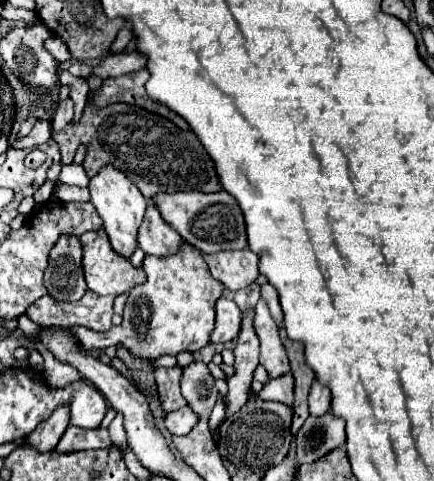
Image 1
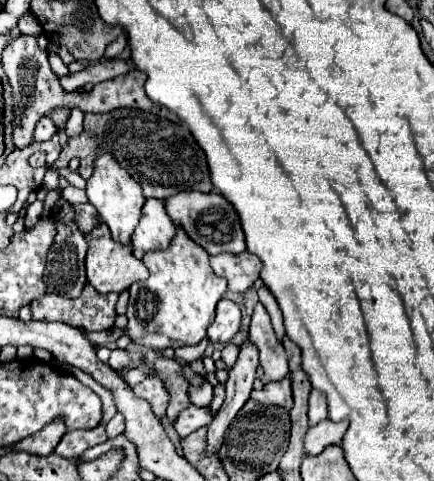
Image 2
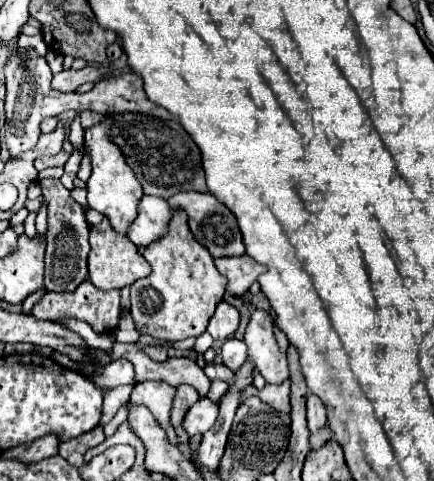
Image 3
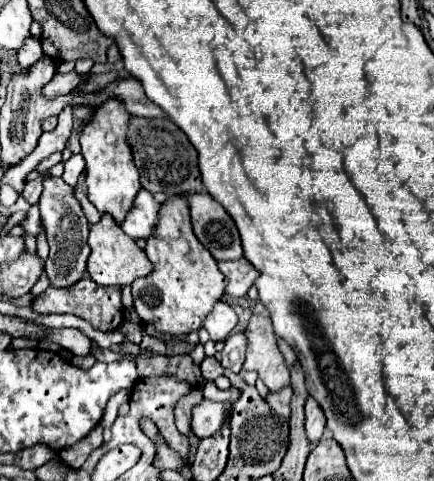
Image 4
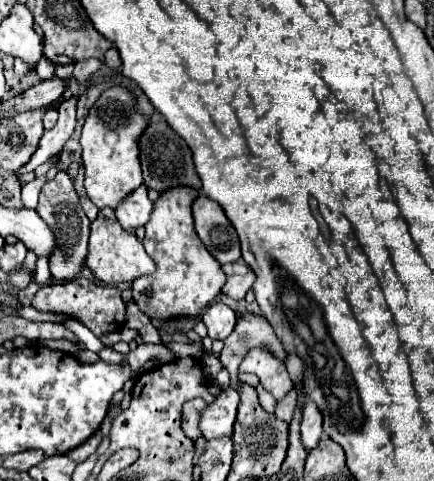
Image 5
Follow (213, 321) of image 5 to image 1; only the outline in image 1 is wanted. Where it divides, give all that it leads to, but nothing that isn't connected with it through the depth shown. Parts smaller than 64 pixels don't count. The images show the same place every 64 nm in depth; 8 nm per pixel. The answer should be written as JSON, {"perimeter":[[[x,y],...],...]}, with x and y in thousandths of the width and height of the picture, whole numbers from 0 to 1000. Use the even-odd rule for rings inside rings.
{"perimeter":[[[507,620],[498,628],[498,678],[493,678],[488,694],[484,694],[484,707],[493,715],[539,707],[548,699],[548,690],[553,690],[553,669],[558,669],[553,640],[535,624]]]}

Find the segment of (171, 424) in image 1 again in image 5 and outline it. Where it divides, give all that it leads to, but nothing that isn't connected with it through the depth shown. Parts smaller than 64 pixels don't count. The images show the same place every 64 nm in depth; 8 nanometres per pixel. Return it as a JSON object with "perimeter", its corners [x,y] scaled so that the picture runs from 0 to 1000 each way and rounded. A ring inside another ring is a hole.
{"perimeter":[[[535,807],[512,811],[512,819],[475,848],[470,865],[461,869],[465,906],[475,915],[512,911],[512,906],[535,911],[548,840],[553,840],[553,819],[544,811],[535,811]]]}

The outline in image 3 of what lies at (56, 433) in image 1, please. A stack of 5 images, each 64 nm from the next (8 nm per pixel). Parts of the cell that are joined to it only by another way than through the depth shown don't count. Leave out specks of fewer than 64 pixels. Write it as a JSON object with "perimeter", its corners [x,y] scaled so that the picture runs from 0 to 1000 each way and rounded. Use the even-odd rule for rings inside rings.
{"perimeter":[[[106,906],[97,915],[78,915],[74,923],[46,927],[37,936],[41,936],[37,956],[51,956],[51,965],[88,965],[134,944],[134,915],[129,906]]]}

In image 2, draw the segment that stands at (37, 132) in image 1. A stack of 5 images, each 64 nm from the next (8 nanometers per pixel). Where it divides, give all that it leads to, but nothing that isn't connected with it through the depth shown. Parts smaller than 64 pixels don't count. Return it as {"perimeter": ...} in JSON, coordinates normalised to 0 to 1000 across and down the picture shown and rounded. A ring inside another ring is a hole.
{"perimeter":[[[101,241],[101,245],[92,245],[88,258],[83,258],[83,295],[111,291],[111,287],[115,287],[120,279],[129,279],[129,274],[134,274],[134,270],[129,270],[124,249],[111,245],[111,241]]]}

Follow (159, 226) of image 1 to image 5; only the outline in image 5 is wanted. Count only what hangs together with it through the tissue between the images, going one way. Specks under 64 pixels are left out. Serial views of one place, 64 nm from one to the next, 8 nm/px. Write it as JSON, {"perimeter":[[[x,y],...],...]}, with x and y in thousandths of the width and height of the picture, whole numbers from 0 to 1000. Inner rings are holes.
{"perimeter":[[[323,387],[267,428],[267,453],[281,466],[281,474],[309,482],[318,470],[332,470],[341,462],[346,437],[350,420],[341,416],[341,395],[336,387]]]}

